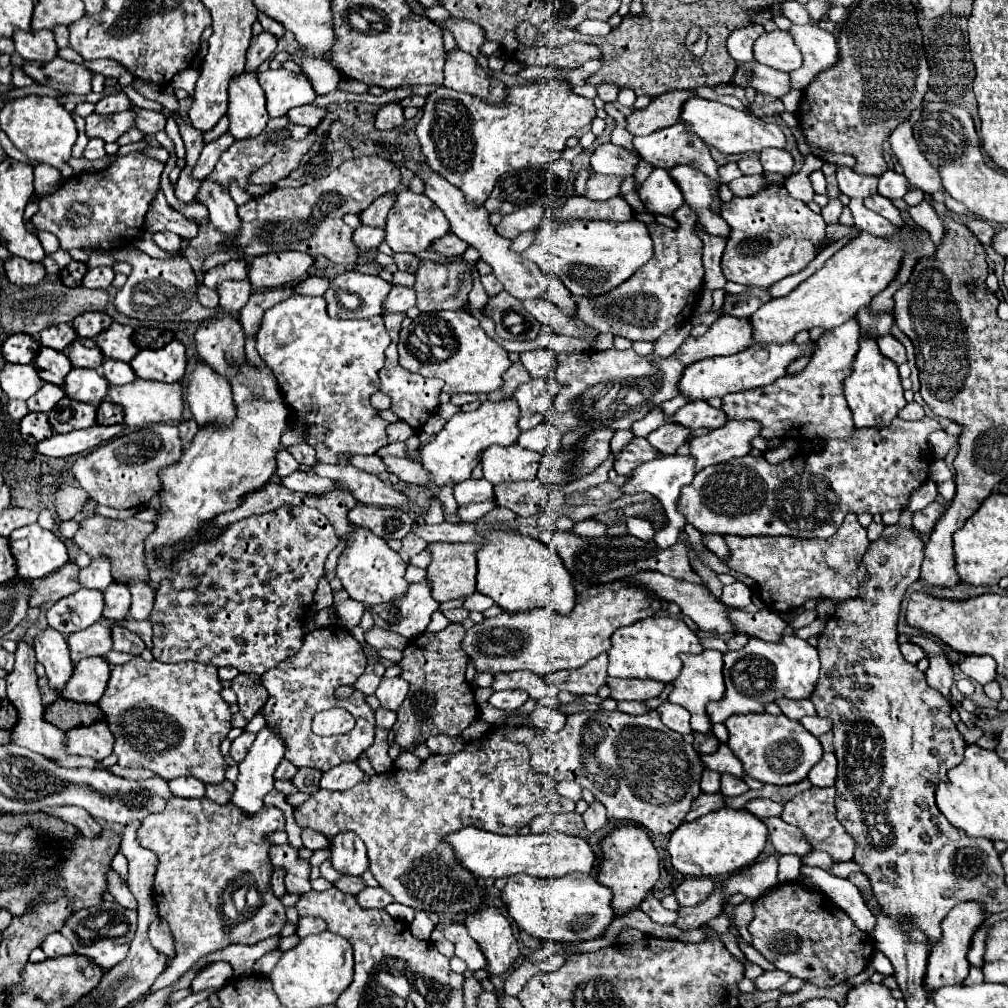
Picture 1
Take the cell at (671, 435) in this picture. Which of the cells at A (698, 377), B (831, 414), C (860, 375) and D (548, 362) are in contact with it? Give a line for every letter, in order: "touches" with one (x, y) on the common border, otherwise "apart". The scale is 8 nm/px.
A: apart
B: apart
C: apart
D: apart

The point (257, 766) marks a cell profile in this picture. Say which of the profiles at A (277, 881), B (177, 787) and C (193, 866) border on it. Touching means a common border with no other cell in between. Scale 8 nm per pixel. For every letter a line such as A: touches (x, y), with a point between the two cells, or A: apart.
A: apart
B: apart
C: touches (245, 813)

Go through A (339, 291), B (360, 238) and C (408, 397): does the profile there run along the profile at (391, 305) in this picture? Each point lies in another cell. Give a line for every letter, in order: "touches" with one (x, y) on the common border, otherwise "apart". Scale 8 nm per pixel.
A: touches (384, 299)
B: apart
C: touches (393, 312)

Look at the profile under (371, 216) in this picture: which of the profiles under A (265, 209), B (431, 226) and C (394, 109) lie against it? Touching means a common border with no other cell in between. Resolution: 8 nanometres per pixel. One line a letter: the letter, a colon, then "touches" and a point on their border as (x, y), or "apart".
A: touches (375, 200)
B: touches (390, 210)
C: apart

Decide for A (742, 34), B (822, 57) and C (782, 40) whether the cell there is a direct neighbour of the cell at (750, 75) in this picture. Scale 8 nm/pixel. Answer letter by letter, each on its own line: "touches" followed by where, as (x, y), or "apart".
A: touches (745, 61)
B: touches (789, 82)
C: touches (771, 67)

